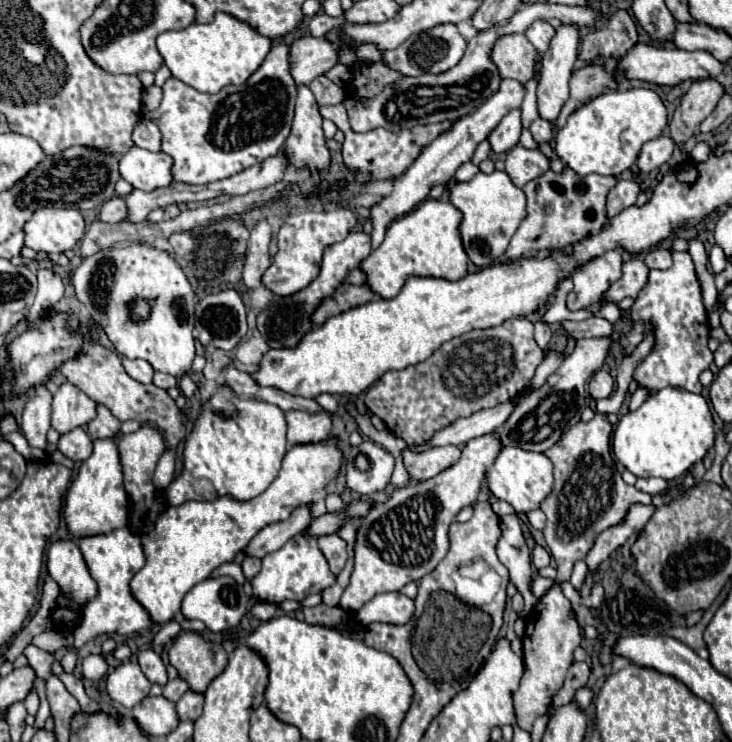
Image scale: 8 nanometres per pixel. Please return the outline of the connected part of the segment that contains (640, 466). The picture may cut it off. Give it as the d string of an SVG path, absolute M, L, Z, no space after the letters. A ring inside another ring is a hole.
M662 388L652 394L638 410L630 410L620 416L614 430L612 448L620 464L624 464L638 478L658 476L674 480L688 472L698 460L702 460L714 444L714 420L708 402L700 394L692 394L682 388Z

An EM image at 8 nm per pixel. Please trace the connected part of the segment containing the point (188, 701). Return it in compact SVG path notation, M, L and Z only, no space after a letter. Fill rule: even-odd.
M186 692L178 702L176 702L176 712L178 712L178 720L196 720L202 714L202 704L204 704L204 696L198 692Z

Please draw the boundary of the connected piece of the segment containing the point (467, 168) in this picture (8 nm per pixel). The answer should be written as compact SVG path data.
M466 162L466 164L462 164L460 168L458 168L458 172L456 172L456 180L458 182L466 182L466 180L470 180L474 174L478 174L480 170L478 170L478 166L476 164L472 164L472 162Z

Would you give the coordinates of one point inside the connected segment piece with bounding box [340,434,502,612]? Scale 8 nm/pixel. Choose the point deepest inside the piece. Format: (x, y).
(411, 527)

